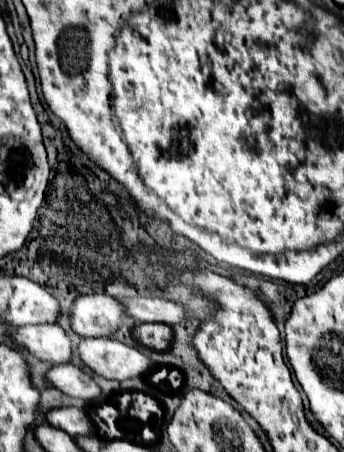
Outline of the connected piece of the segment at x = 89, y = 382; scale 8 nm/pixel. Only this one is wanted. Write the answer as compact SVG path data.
M57 364L47 372L47 380L65 392L67 396L81 398L81 400L97 400L101 396L99 384L91 378L85 368L75 364Z

